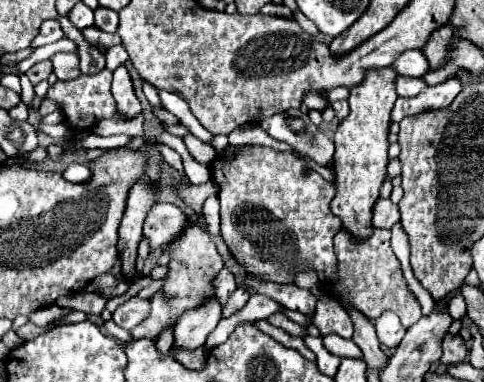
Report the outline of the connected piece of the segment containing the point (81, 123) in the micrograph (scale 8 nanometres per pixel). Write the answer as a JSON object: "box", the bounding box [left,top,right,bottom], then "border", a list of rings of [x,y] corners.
{"box":[48,68,118,132],"border":[[[104,68],[104,70],[100,70],[98,74],[92,74],[92,76],[82,74],[76,80],[68,80],[68,82],[58,80],[48,90],[48,98],[62,104],[62,112],[64,112],[68,124],[74,128],[74,132],[84,132],[104,118],[114,118],[114,120],[118,118],[116,102],[114,102],[112,92],[110,92],[110,82],[112,82],[112,74],[110,74],[110,70]]]}

